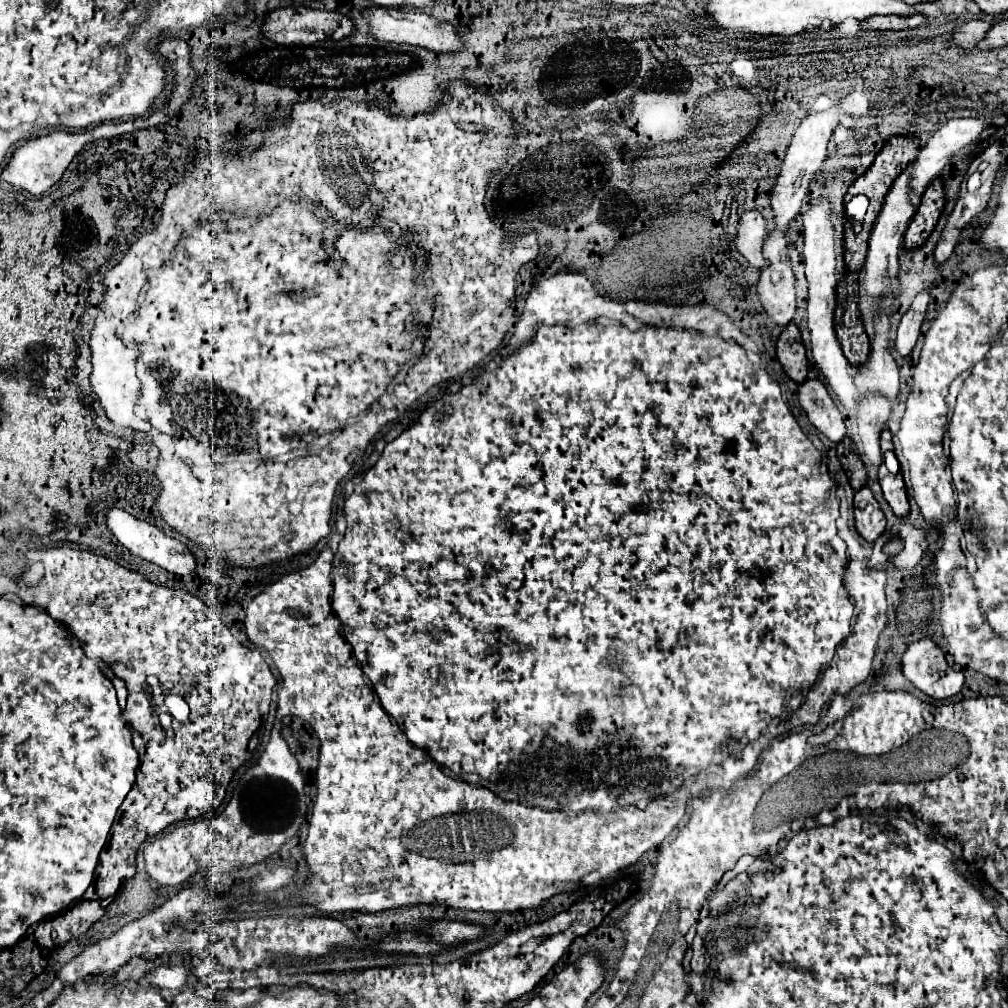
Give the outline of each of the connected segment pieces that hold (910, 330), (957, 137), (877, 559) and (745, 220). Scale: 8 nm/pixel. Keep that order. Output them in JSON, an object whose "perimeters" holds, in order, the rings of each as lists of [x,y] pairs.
{"perimeters":[[[[924,292],[920,296],[916,296],[910,310],[902,316],[898,332],[896,332],[896,340],[894,340],[894,350],[900,356],[908,356],[912,352],[912,348],[920,336],[920,326],[924,322],[926,306],[928,306],[928,294]]],[[[952,118],[938,128],[926,146],[922,146],[910,172],[910,186],[922,194],[926,186],[938,178],[954,154],[974,144],[984,130],[982,118]]],[[[886,531],[882,536],[880,536],[874,543],[873,543],[873,550],[871,557],[867,566],[869,568],[874,568],[878,565],[884,564],[887,562],[888,557],[883,552],[883,546],[886,541],[890,538],[889,531]]],[[[750,210],[740,218],[738,226],[738,238],[736,246],[742,252],[742,256],[756,268],[766,268],[768,260],[762,256],[762,244],[768,236],[766,230],[766,220],[758,210]]]]}

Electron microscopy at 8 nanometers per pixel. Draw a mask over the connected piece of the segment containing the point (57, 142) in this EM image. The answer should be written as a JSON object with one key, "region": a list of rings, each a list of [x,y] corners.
{"region":[[[58,130],[58,132],[46,134],[46,136],[32,138],[14,152],[14,158],[8,162],[8,166],[2,172],[2,180],[16,186],[18,190],[26,190],[34,196],[40,196],[48,188],[52,188],[56,182],[60,182],[60,178],[66,172],[72,158],[82,150],[85,144],[95,139],[96,135],[90,131],[74,134],[74,132],[66,132],[66,130]]]}

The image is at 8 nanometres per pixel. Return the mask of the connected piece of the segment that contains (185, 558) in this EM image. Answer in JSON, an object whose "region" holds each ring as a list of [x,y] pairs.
{"region":[[[120,508],[108,510],[106,522],[108,522],[108,528],[116,534],[118,542],[124,544],[124,548],[128,548],[132,554],[136,554],[136,556],[140,556],[140,558],[144,558],[144,560],[148,560],[148,562],[172,572],[172,574],[178,574],[178,576],[188,576],[196,570],[198,558],[188,550],[188,546],[182,540],[168,536],[162,528],[158,528],[158,526],[146,522],[146,520],[140,520],[140,518],[132,516],[132,514],[128,514],[126,510],[120,510]]]}

